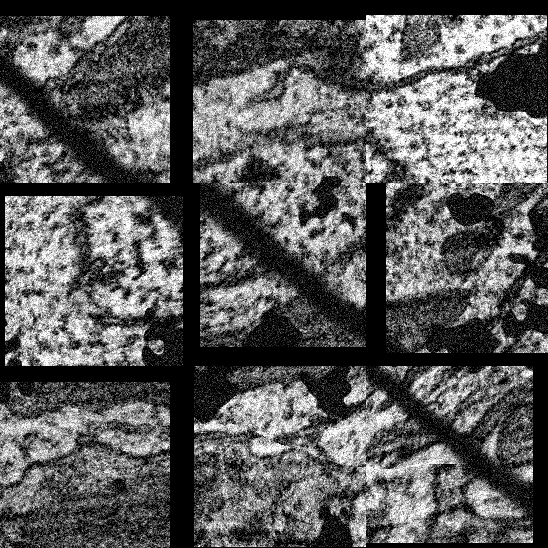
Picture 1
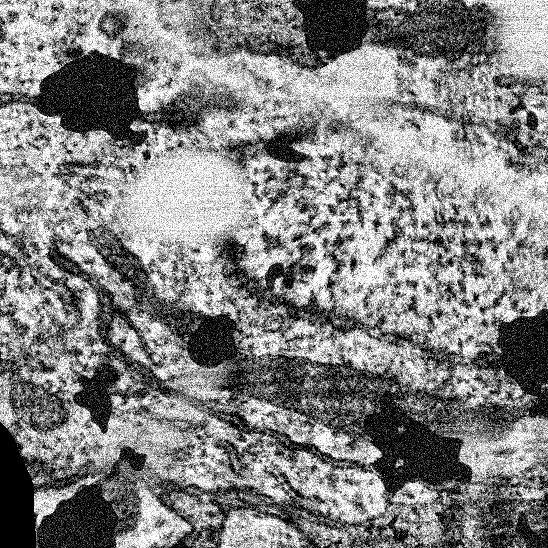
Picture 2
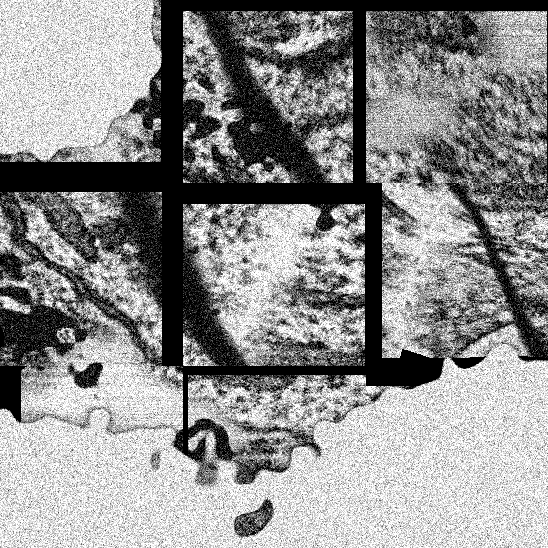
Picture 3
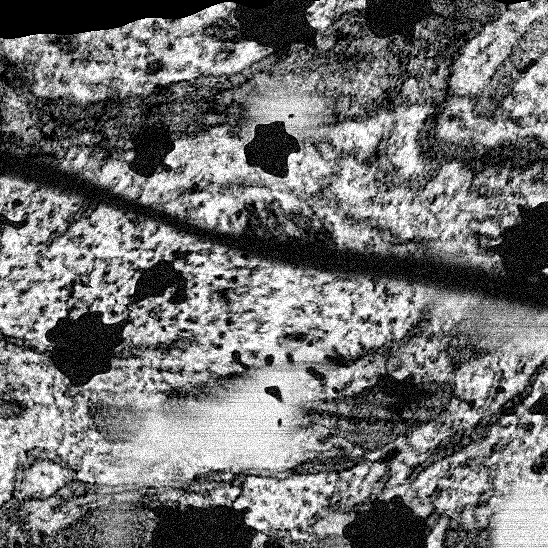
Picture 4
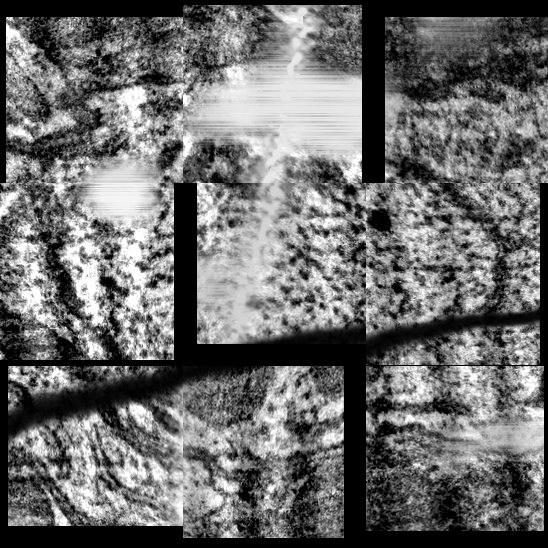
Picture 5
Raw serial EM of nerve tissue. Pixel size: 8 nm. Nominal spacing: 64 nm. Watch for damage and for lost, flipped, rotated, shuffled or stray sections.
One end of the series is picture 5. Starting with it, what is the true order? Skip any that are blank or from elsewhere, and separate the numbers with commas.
5, 4, 2, 1, 3

